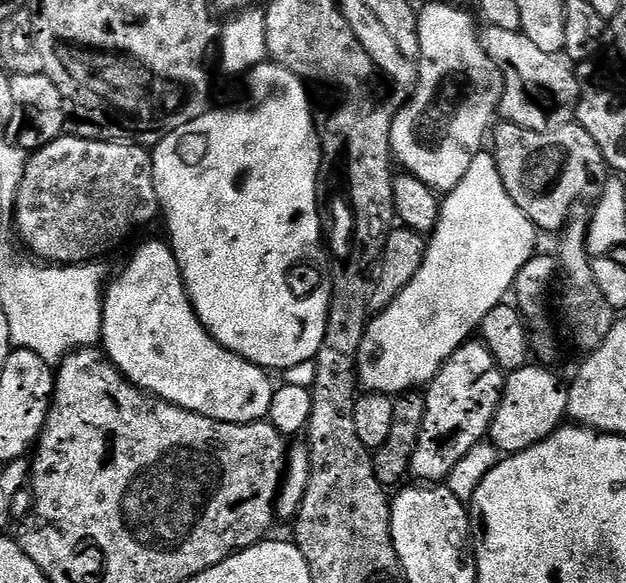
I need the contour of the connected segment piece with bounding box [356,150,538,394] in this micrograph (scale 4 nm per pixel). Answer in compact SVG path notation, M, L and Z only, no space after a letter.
M482 150L474 158L474 162L468 164L468 173L466 178L462 178L458 182L458 186L454 186L443 197L440 205L440 217L436 223L436 228L430 233L428 240L428 249L424 255L422 266L418 270L418 274L414 274L414 278L406 286L406 290L402 290L390 303L383 312L375 313L368 321L368 328L364 331L362 338L362 346L356 355L356 374L358 377L358 384L364 392L383 392L385 394L404 394L409 390L419 389L421 386L427 386L432 383L440 372L440 368L448 359L453 356L463 344L469 343L468 336L479 329L482 318L486 318L486 314L490 314L490 310L494 310L494 306L505 303L504 296L513 291L516 283L516 276L522 270L522 266L526 266L526 262L537 255L538 248L536 248L536 236L538 237L538 229L535 224L530 222L530 218L526 214L522 214L522 210L514 202L514 198L510 198L510 194L506 190L506 186L502 182L502 178L498 174L498 166L496 165L496 158L491 151Z

